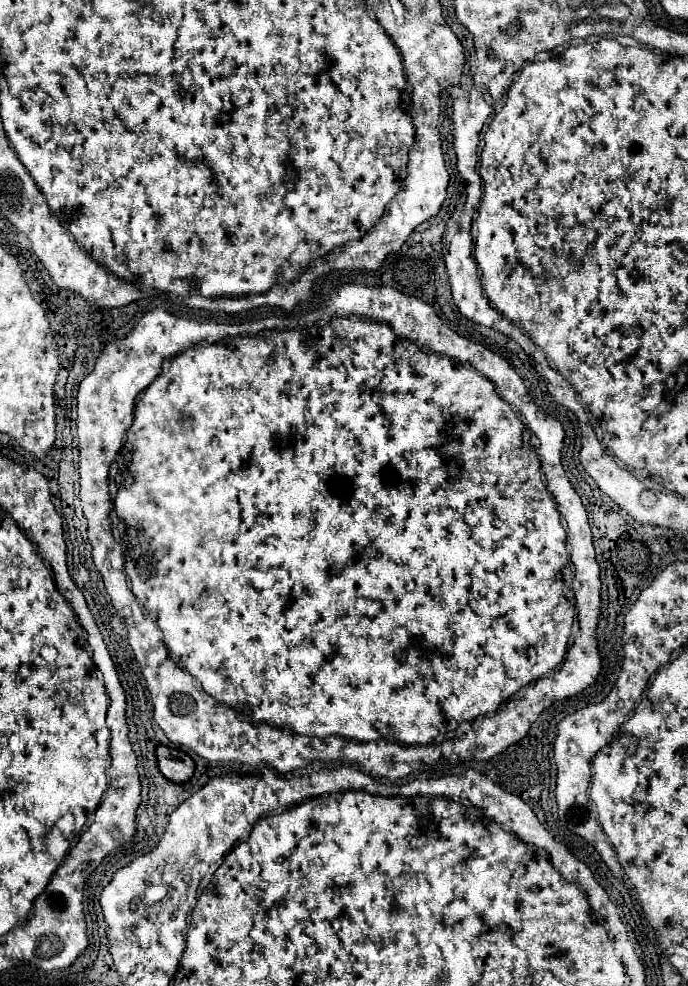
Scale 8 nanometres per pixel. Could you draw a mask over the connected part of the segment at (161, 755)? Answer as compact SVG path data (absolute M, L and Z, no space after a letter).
M159 745L157 747L157 763L159 763L161 773L173 783L189 781L195 771L193 759L179 747Z

